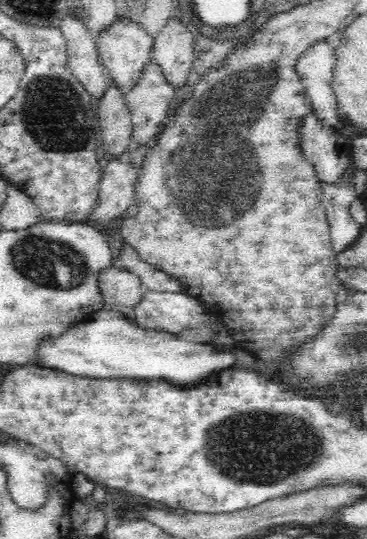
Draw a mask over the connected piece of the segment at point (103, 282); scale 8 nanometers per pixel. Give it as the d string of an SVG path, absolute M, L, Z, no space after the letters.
M119 264L102 268L98 274L98 289L102 297L102 310L112 310L126 315L144 296L141 281Z

